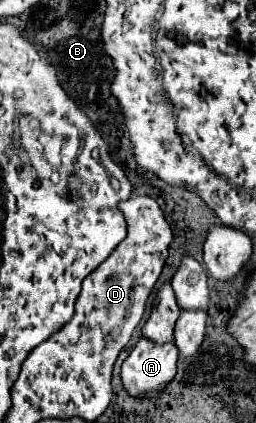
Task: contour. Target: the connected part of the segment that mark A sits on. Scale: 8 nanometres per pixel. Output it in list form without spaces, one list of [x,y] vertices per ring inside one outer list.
[[[139,339],[135,349],[121,365],[121,385],[133,397],[159,395],[175,377],[179,351],[175,343],[151,343],[149,339]]]

